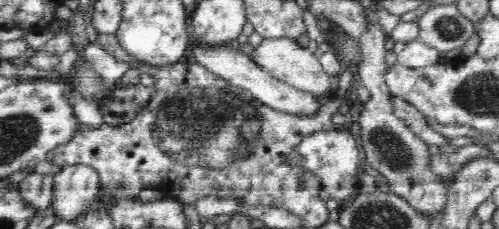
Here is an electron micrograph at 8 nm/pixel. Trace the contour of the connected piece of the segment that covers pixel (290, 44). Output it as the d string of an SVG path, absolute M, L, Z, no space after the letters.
M263 38L263 42L253 50L252 59L267 71L271 76L294 86L295 88L309 92L316 97L321 94L331 95L337 88L338 75L327 74L312 48L302 48L295 39L289 38Z

